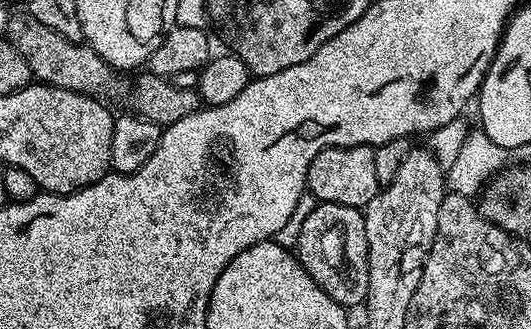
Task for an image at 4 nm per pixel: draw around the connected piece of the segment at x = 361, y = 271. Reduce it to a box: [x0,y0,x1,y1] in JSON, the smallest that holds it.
[295,202,369,308]

